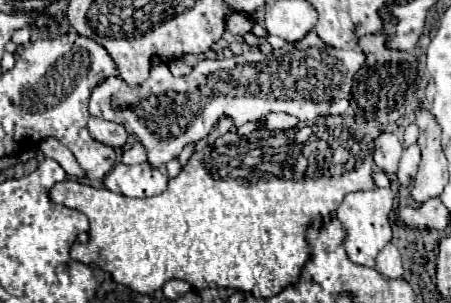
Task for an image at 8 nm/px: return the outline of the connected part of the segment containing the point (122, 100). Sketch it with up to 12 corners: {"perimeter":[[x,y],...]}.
{"perimeter":[[311,30],[249,48],[165,64],[135,88],[107,78],[91,116],[123,124],[161,168],[271,112],[299,120],[349,98],[361,50]]}

